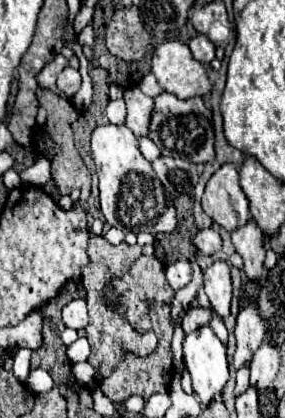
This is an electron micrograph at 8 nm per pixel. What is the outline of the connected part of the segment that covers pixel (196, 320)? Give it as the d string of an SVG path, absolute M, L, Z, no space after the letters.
M185 306L183 308L183 318L181 318L181 326L183 330L189 334L191 330L197 330L199 326L203 324L209 324L209 310L207 308L191 308L191 306Z

